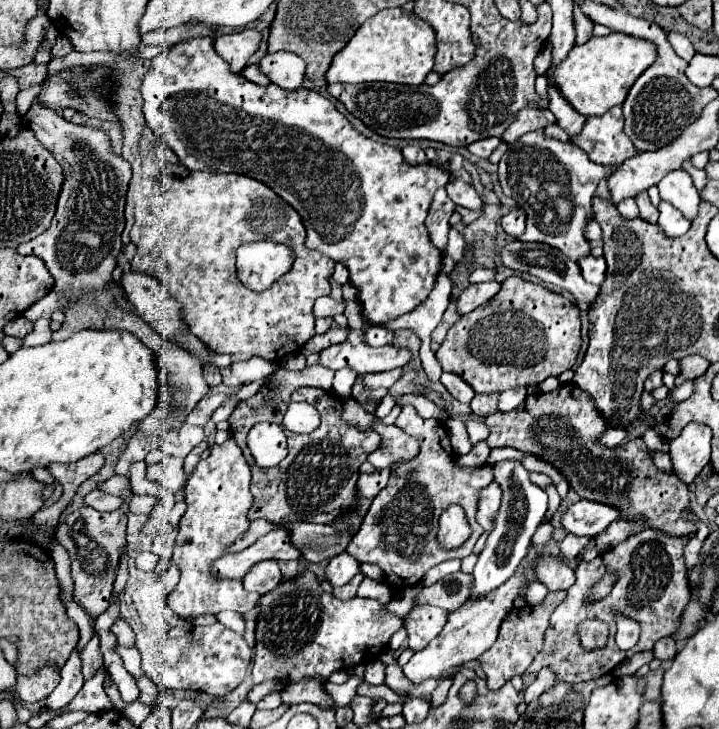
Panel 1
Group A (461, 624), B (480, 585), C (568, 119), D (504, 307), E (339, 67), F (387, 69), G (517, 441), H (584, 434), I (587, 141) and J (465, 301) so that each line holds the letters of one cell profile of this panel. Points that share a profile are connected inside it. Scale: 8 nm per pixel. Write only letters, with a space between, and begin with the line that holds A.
A
B
C
D
E F
G H
I
J

